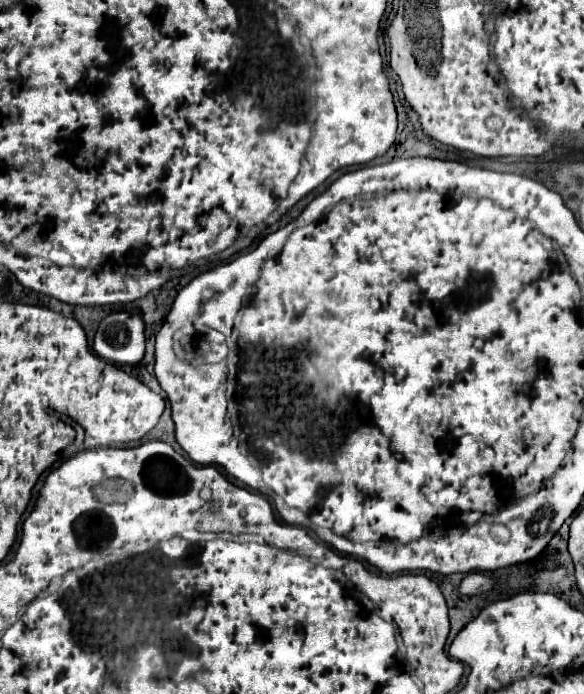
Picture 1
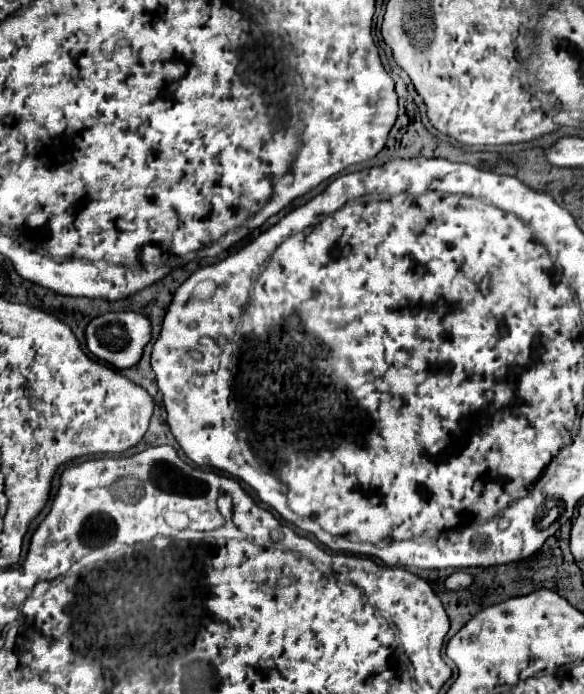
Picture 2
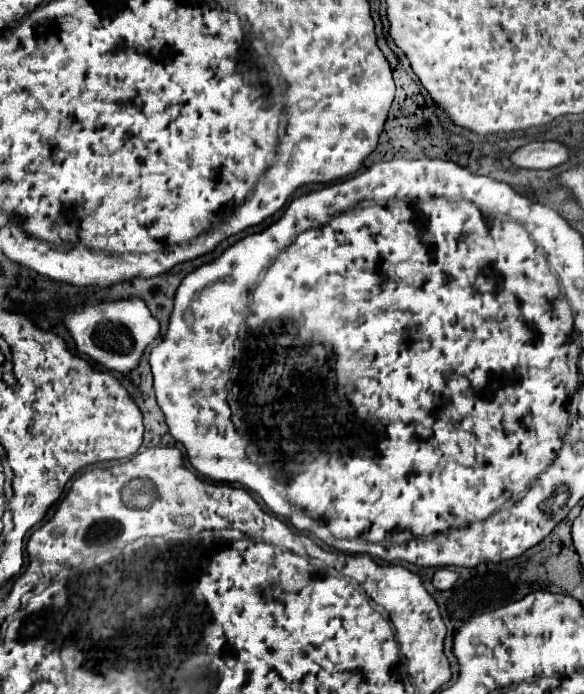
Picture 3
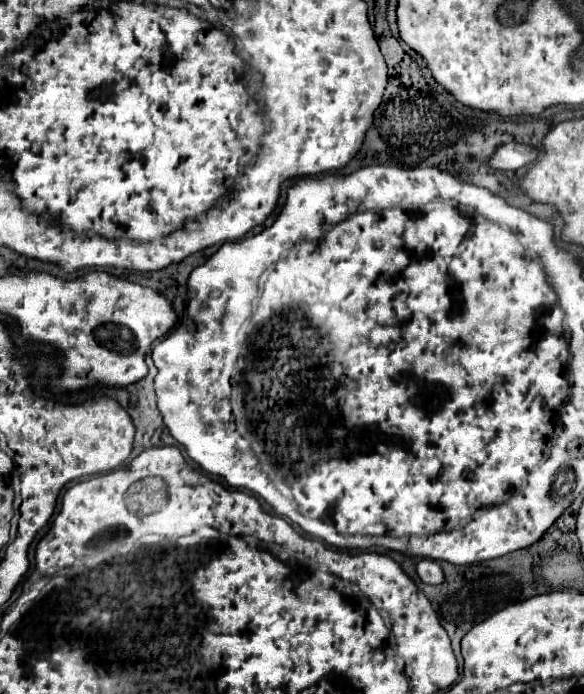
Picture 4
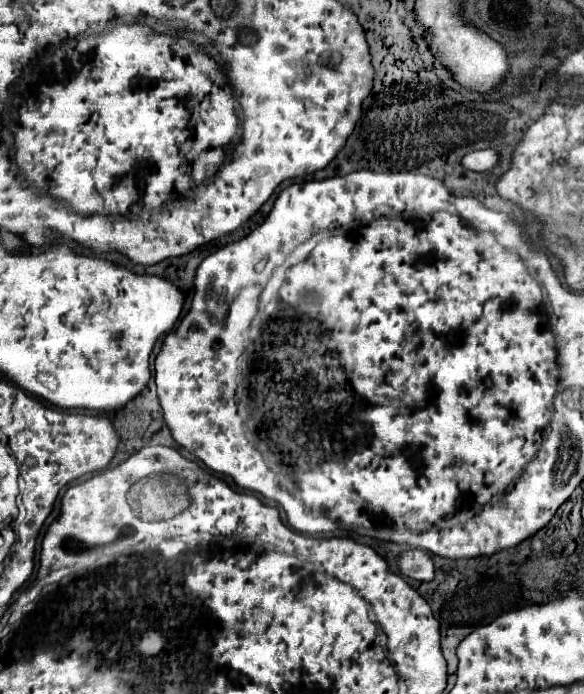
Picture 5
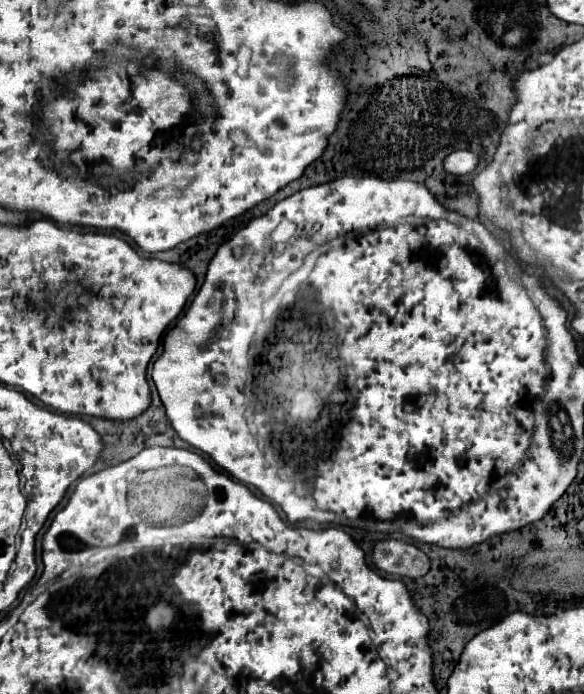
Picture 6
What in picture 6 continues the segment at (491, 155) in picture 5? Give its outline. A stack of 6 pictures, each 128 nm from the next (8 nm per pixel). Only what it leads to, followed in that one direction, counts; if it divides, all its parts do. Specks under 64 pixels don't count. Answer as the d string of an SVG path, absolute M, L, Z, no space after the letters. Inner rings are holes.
M456 150L444 158L442 166L448 174L470 174L478 166L478 156L468 150Z

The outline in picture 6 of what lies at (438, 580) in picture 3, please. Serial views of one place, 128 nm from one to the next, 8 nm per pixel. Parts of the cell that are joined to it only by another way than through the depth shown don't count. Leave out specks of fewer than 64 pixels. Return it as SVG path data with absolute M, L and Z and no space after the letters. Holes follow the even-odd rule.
M386 538L376 542L372 548L372 562L388 574L408 578L420 578L430 568L428 556L414 544L408 544L400 538Z

